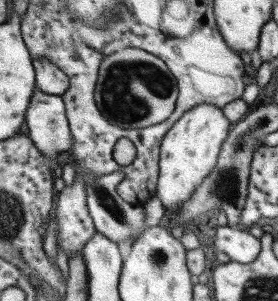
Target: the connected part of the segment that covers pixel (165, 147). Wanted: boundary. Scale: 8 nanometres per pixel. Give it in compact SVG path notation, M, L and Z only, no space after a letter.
M197 104L186 110L172 124L172 129L164 135L160 142L160 172L157 173L157 198L163 210L175 212L181 202L189 200L201 180L215 166L221 143L228 134L231 125L223 116L221 108L213 104Z

